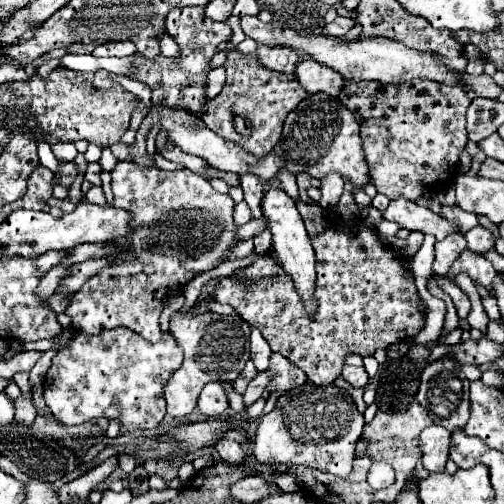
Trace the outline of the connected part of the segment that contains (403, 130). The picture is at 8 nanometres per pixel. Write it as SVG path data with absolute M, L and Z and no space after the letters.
M432 80L400 84L350 82L340 92L340 102L360 124L362 150L370 168L370 182L390 200L416 198L446 186L454 178L458 158L468 142L466 110L472 102L462 86L446 86Z

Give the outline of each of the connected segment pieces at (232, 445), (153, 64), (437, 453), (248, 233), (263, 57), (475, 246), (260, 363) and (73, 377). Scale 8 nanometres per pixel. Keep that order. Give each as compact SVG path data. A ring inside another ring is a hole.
M222 438L216 446L216 452L220 454L220 458L226 462L226 464L242 464L246 460L246 450L242 444L234 442L234 440L228 440L228 438Z
M202 6L170 10L170 14L166 18L166 30L178 42L182 56L180 58L156 56L154 60L138 56L134 62L134 78L144 82L146 86L152 86L152 102L158 102L158 104L170 106L170 108L190 110L192 114L198 114L200 110L204 110L204 104L206 104L204 82L210 72L208 62L210 62L212 54L216 54L218 44L230 40L232 30L226 22L210 20L204 14Z
M430 426L420 436L422 446L422 464L428 472L442 472L448 460L448 440L450 432L440 426Z
M262 216L262 218L252 218L248 224L244 224L244 226L238 228L238 238L240 238L240 240L252 238L252 236L260 234L260 232L266 230L266 228L268 228L268 222L266 222L264 216Z
M258 46L256 54L260 58L260 62L276 72L284 72L284 74L294 74L296 64L300 60L300 54L292 48L268 48L268 46Z
M478 224L478 226L472 228L472 230L468 230L468 232L464 234L464 238L466 238L468 248L470 248L472 252L486 252L486 250L490 250L490 248L494 246L494 242L496 242L492 230L484 228L482 224Z
M252 330L252 338L250 338L250 352L252 352L252 360L258 368L258 372L264 372L268 368L268 362L270 362L270 356L272 356L272 350L268 346L268 342L264 340L264 336L260 334L260 330Z
M126 328L102 330L96 336L90 336L86 332L76 332L70 344L66 344L56 354L50 370L46 372L44 400L54 418L66 426L84 424L94 418L108 418L120 424L120 436L130 434L134 430L152 430L166 416L162 386L174 374L174 370L178 370L180 364L182 364L182 348L178 346L178 342L174 342L174 338L168 332L164 334L162 340L154 343L146 342L142 336Z

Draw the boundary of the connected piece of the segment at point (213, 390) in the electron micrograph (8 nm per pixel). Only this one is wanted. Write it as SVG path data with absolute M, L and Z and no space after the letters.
M210 382L200 392L198 410L208 418L218 418L228 410L228 396L224 392L224 384Z

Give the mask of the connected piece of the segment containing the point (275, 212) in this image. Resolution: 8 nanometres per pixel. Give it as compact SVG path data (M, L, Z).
M272 188L264 194L264 202L262 202L262 210L264 216L270 222L270 232L272 232L272 248L274 254L278 258L278 262L282 264L282 268L286 270L286 274L290 274L290 278L294 278L296 290L300 294L300 298L304 300L304 306L310 314L316 314L316 302L314 302L314 282L316 282L316 256L314 256L314 248L310 242L310 236L306 234L304 228L304 220L296 210L294 200L280 188Z

